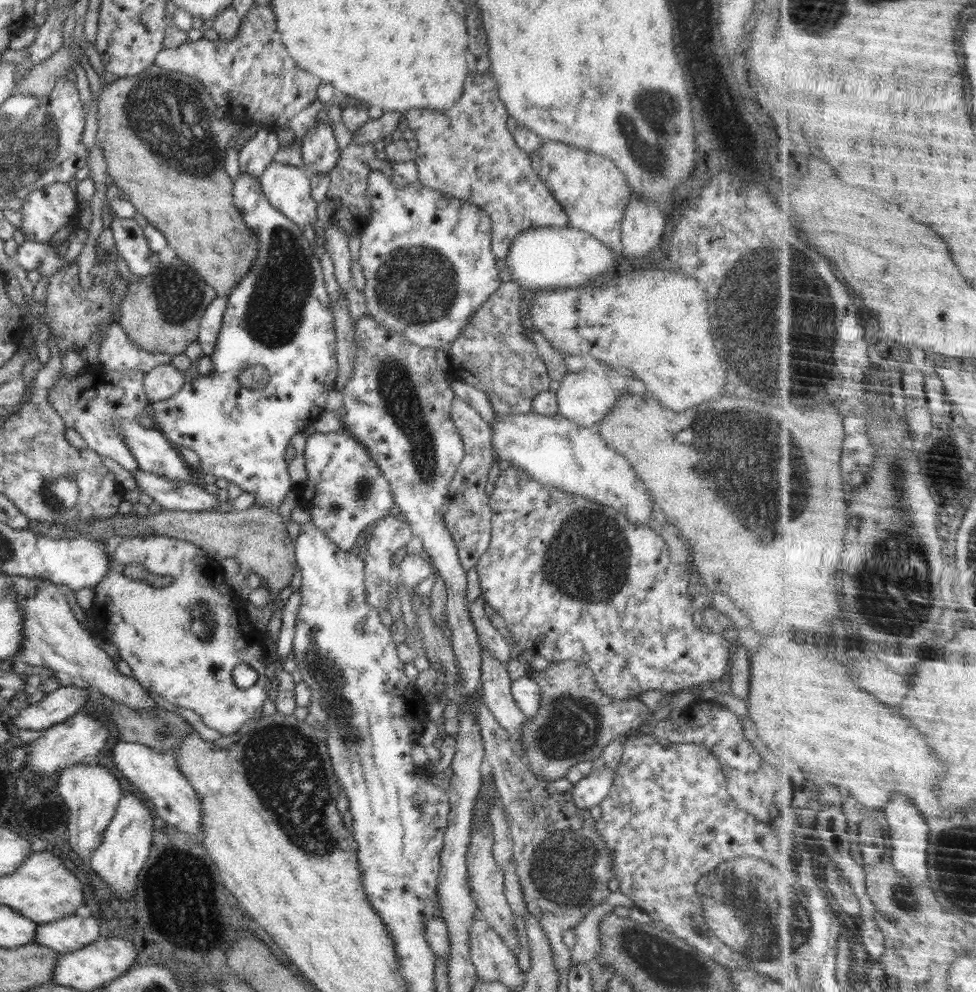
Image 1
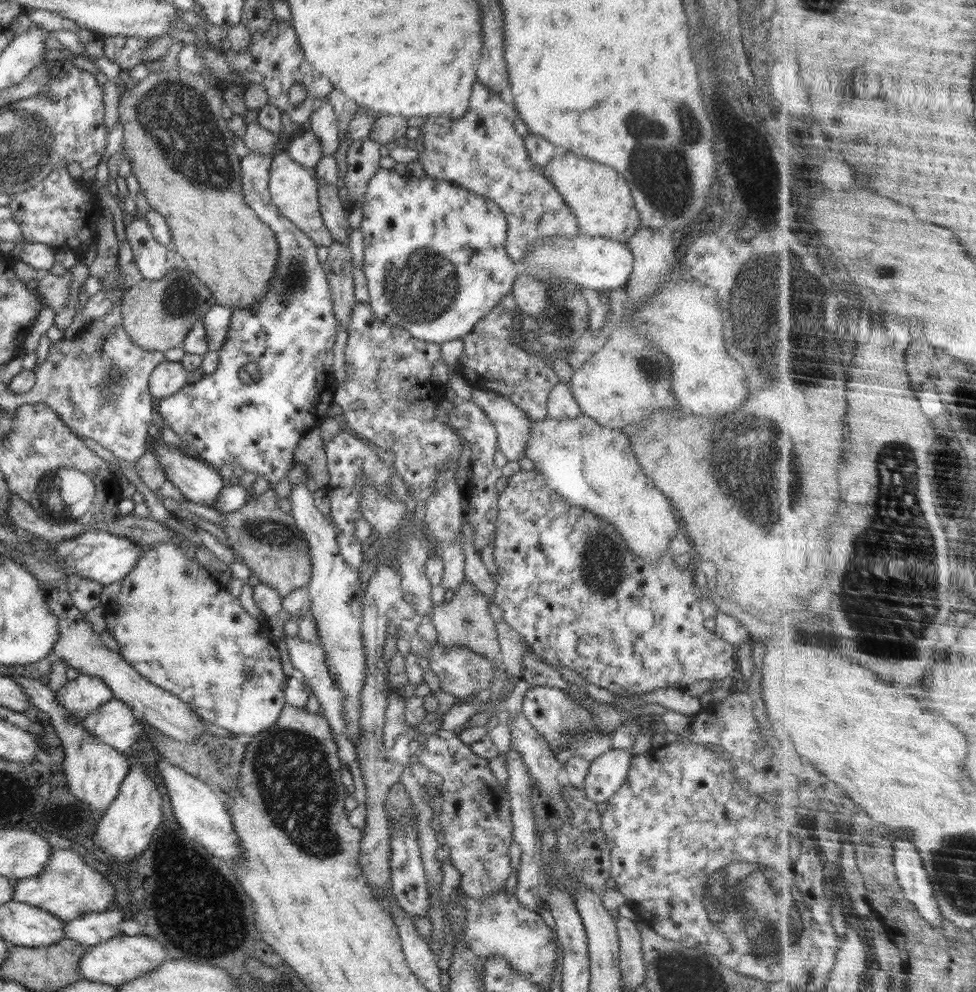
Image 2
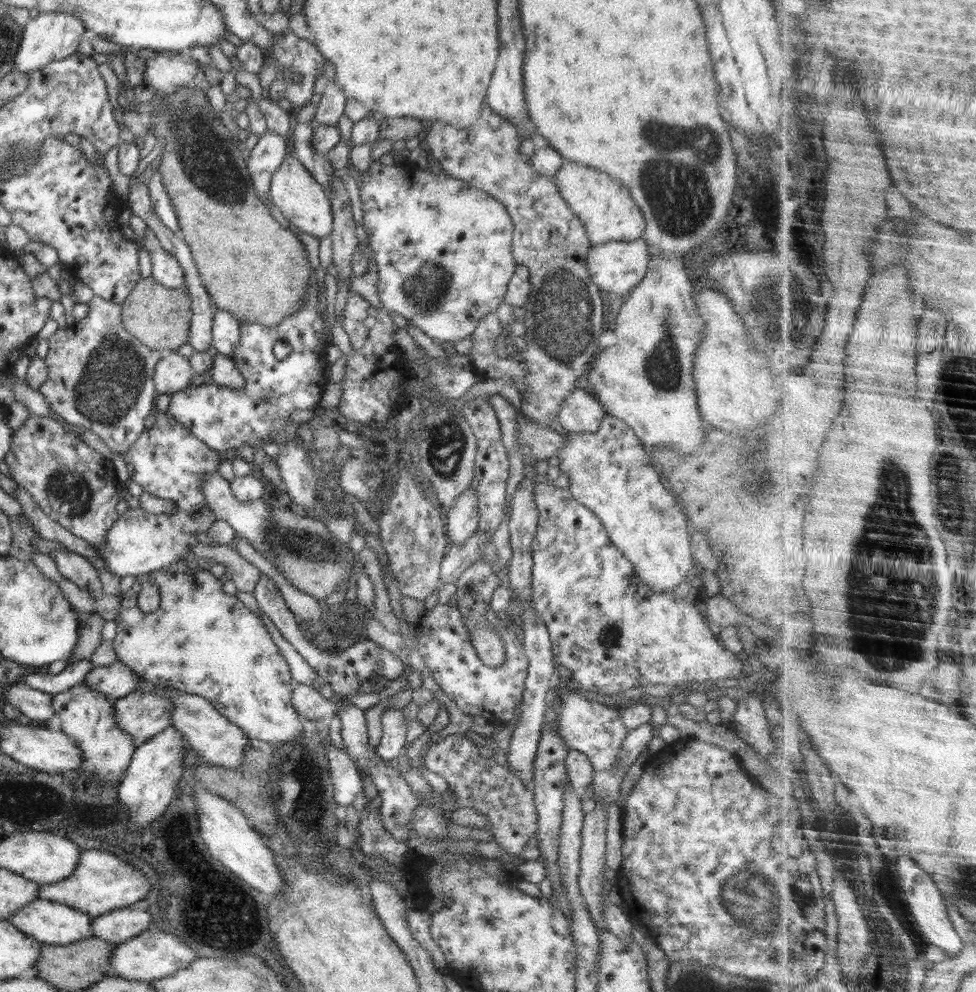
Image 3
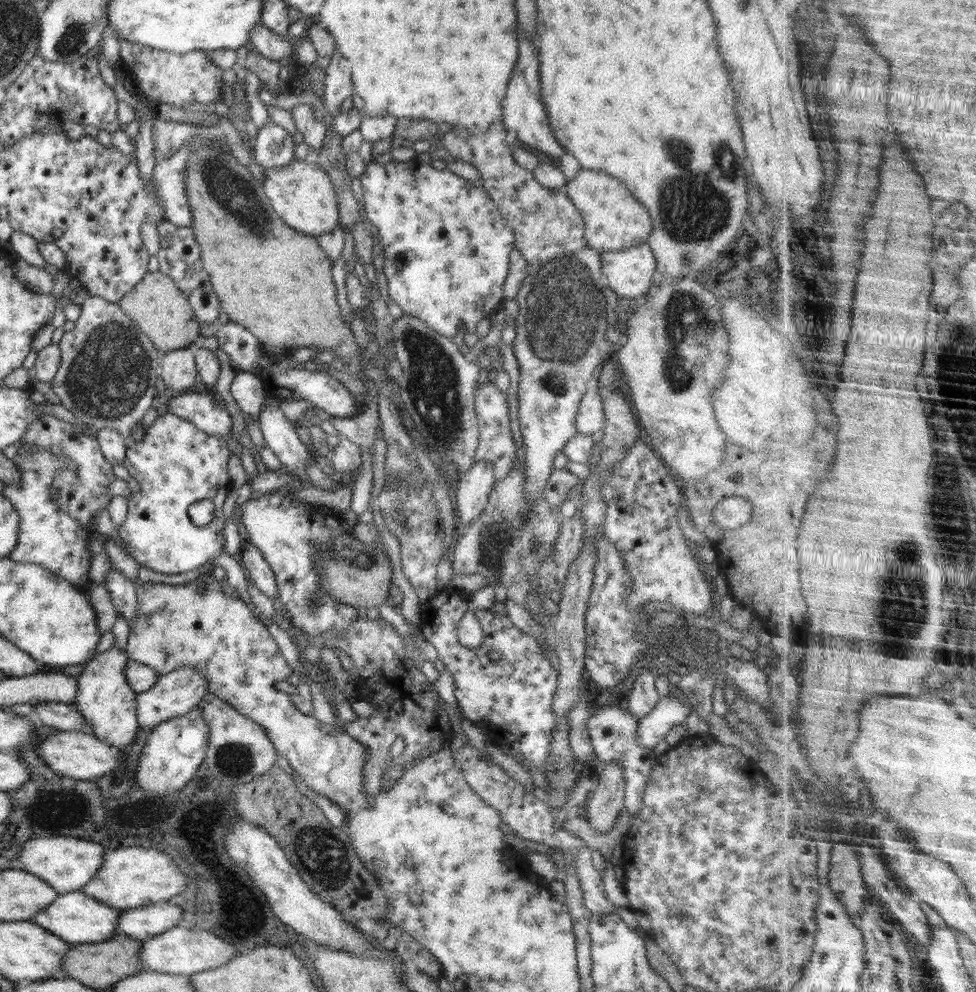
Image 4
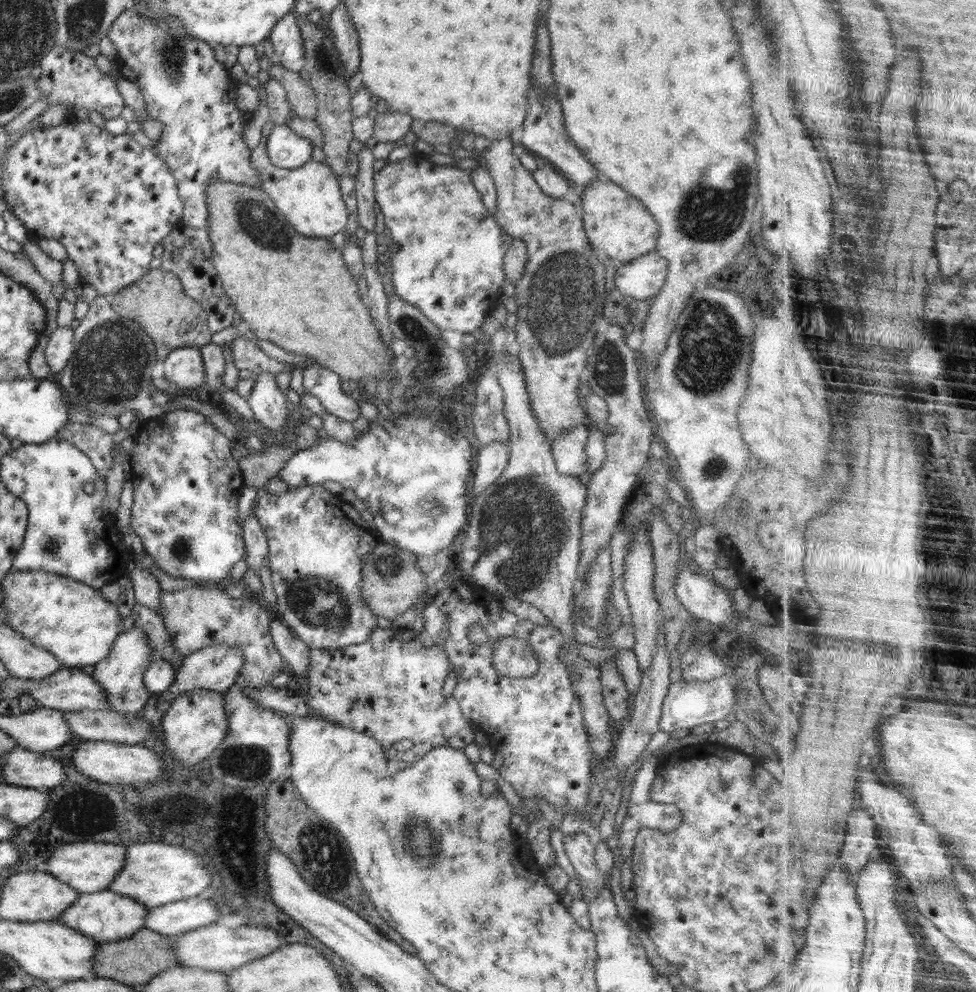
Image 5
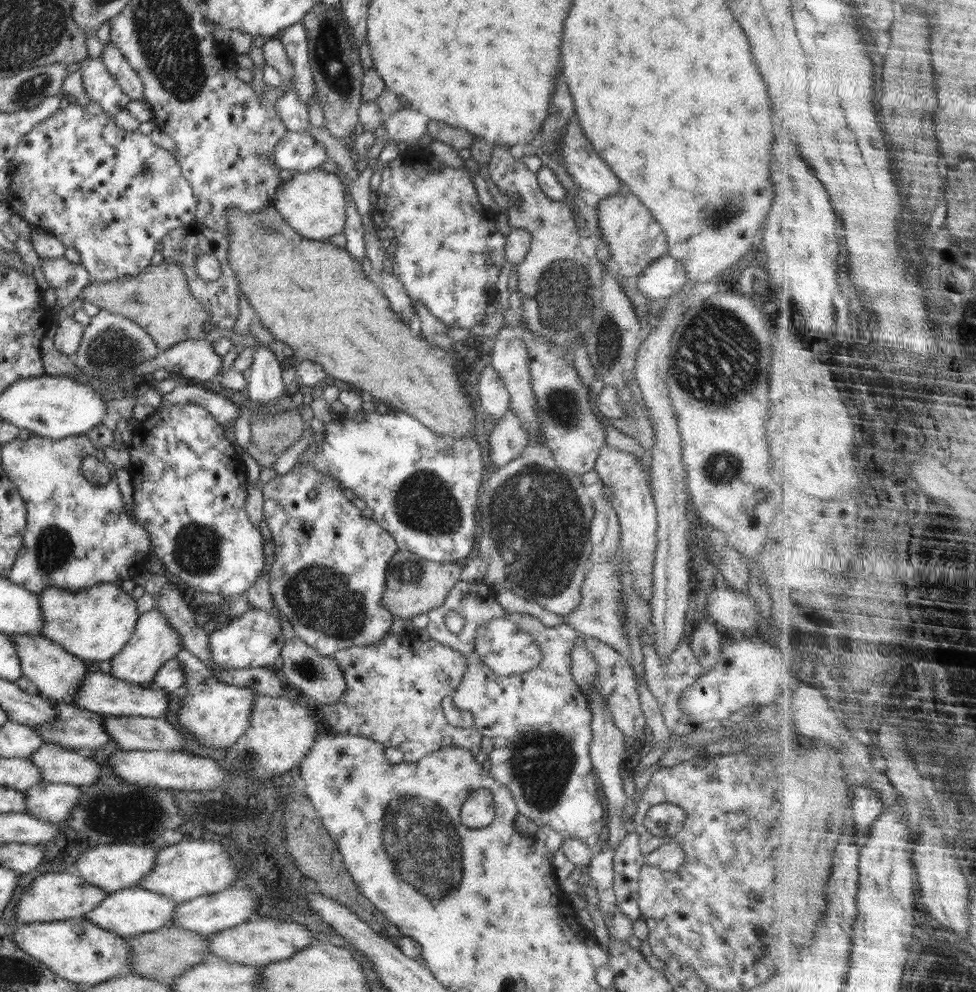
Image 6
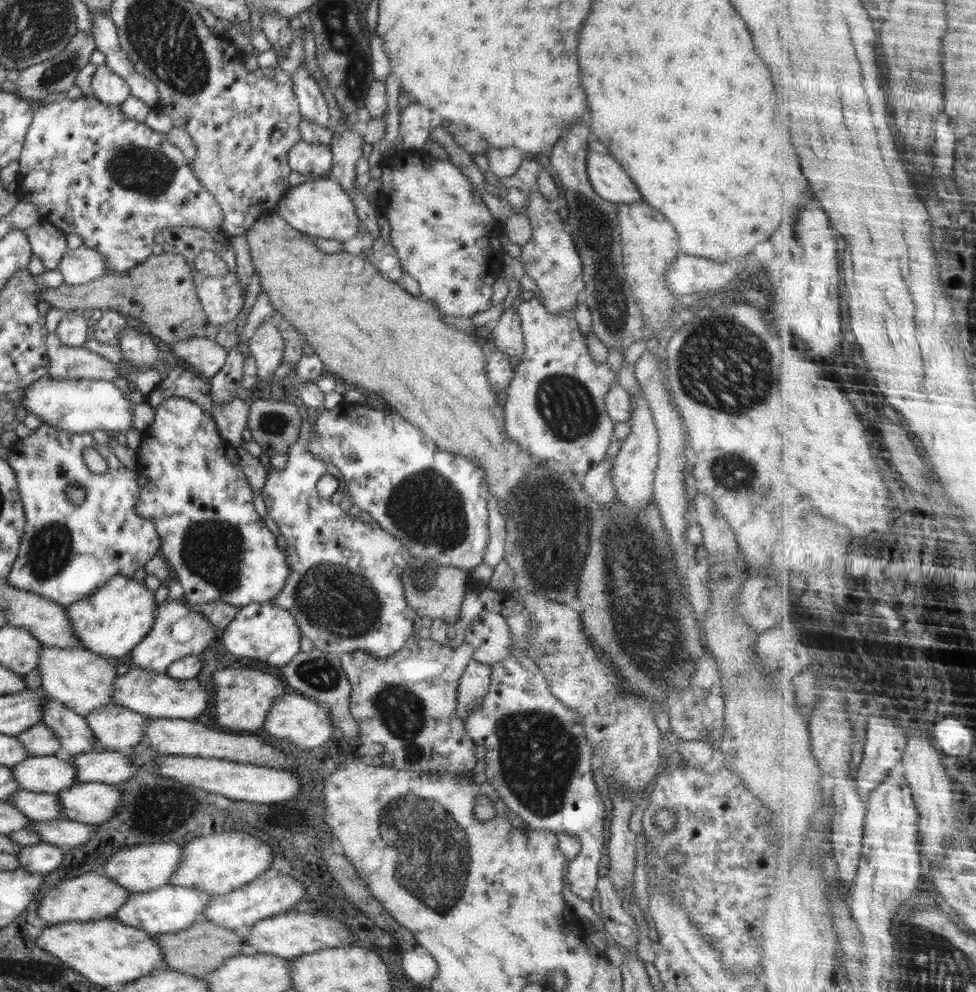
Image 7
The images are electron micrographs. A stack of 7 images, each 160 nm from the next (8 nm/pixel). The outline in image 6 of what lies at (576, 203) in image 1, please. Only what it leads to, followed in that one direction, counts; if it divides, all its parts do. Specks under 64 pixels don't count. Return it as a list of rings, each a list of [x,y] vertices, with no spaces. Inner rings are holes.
[[[625,185],[619,188],[619,193],[601,198],[597,209],[601,234],[609,247],[611,260],[620,279],[628,281],[637,278],[651,262],[667,254],[668,243],[662,227],[646,205]]]

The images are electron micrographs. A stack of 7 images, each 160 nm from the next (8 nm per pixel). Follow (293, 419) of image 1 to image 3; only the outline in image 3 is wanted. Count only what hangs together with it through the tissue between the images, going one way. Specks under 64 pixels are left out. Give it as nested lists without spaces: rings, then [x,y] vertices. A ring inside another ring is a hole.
[[[267,131],[259,136],[258,142],[247,159],[248,173],[252,178],[254,191],[266,205],[268,204],[266,200],[271,198],[269,190],[272,174],[278,170],[282,159],[288,154],[286,143],[286,138]],[[312,276],[309,280],[309,287],[305,294],[303,305],[295,312],[294,316],[286,318],[284,322],[268,328],[260,324],[240,324],[240,342],[234,347],[231,359],[235,362],[238,370],[245,378],[245,385],[241,391],[223,390],[216,383],[209,385],[193,386],[172,393],[168,407],[168,413],[176,422],[184,428],[190,430],[198,440],[201,440],[211,448],[217,450],[222,455],[230,448],[240,448],[242,444],[259,446],[259,442],[276,442],[274,439],[281,430],[285,430],[286,424],[290,422],[289,416],[295,410],[316,410],[321,412],[320,397],[326,392],[328,383],[325,370],[330,366],[326,360],[326,347],[322,343],[322,330],[324,330],[324,320],[318,314],[318,282]],[[279,340],[292,346],[292,352],[282,361],[274,357],[272,347]]]

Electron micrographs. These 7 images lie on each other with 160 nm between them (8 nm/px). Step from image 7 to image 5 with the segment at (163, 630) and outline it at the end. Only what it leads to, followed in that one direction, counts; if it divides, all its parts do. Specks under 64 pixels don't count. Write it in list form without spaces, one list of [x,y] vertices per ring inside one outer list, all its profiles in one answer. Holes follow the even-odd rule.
[[[134,626],[120,632],[114,639],[112,650],[108,652],[107,658],[94,665],[94,671],[91,674],[105,690],[112,710],[128,716],[141,713],[150,696],[145,688],[143,676],[148,665],[156,659],[154,649],[149,645],[146,633],[141,628]]]

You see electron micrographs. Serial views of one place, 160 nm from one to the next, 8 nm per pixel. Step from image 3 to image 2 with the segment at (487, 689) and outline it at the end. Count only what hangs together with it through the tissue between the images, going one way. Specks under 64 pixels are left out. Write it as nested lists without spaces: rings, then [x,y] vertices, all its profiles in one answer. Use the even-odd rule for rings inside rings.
[[[439,642],[433,643],[430,655],[427,658],[430,664],[429,668],[440,678],[441,690],[454,695],[456,698],[464,698],[469,700],[474,698],[480,691],[486,690],[490,680],[495,678],[492,671],[491,662],[477,657],[473,651],[464,646],[441,646]]]

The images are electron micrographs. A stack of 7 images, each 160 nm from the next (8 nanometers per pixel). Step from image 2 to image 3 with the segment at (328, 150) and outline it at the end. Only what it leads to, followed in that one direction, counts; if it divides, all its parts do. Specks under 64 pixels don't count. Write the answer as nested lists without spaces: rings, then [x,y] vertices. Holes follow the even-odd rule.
[[[332,80],[321,95],[322,98],[316,108],[314,124],[337,126],[338,119],[344,114],[346,100],[348,100],[347,94],[338,81]]]

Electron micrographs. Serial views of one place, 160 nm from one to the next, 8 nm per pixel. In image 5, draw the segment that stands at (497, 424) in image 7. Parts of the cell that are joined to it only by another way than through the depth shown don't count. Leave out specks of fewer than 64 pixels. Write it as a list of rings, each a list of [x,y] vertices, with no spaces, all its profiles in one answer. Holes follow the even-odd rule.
[[[214,178],[214,180],[208,182],[206,196],[208,214],[205,228],[208,231],[210,242],[213,246],[211,250],[211,261],[222,281],[225,293],[230,297],[234,308],[238,311],[241,321],[247,323],[250,330],[252,330],[258,338],[269,340],[276,344],[276,346],[292,352],[292,354],[302,354],[302,356],[314,358],[317,362],[316,366],[336,372],[338,376],[341,376],[342,380],[359,380],[363,384],[370,378],[376,378],[378,383],[380,381],[386,381],[387,383],[392,382],[392,380],[386,380],[386,378],[388,378],[388,374],[390,374],[390,376],[396,374],[393,365],[397,356],[394,355],[392,350],[389,350],[387,344],[385,344],[378,334],[374,320],[372,319],[372,314],[369,313],[369,308],[365,305],[364,299],[360,299],[360,295],[358,295],[356,279],[348,272],[343,254],[338,252],[330,240],[316,237],[308,238],[295,232],[293,226],[288,222],[288,219],[280,212],[280,209],[262,188],[252,188],[252,186],[232,184],[232,182],[220,182],[218,178]]]

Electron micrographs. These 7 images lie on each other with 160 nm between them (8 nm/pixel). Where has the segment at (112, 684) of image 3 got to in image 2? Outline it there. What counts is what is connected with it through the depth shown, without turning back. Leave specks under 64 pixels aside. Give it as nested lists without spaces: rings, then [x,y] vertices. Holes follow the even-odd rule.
[[[80,674],[61,686],[55,692],[55,698],[71,714],[84,718],[98,706],[112,700],[113,694],[110,688],[101,682],[101,678]]]

